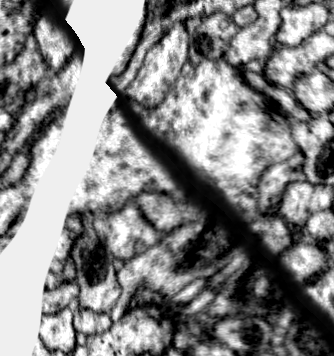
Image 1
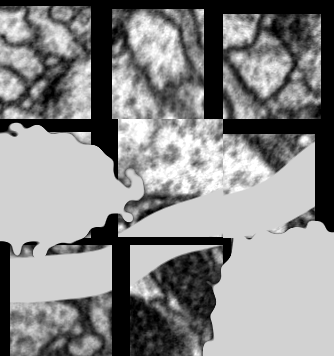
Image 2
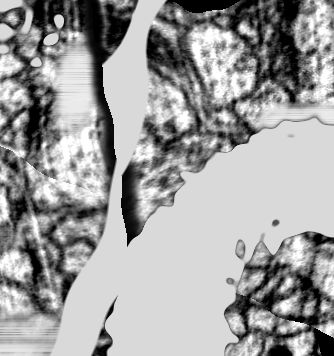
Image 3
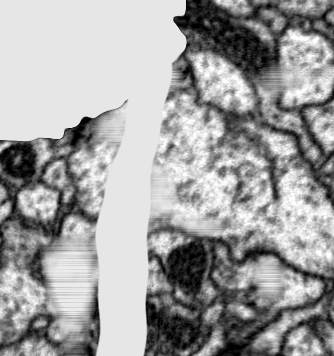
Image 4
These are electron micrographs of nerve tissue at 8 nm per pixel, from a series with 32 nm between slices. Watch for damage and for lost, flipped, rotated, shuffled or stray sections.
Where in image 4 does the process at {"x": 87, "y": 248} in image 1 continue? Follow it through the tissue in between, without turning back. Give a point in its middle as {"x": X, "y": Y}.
{"x": 303, "y": 346}

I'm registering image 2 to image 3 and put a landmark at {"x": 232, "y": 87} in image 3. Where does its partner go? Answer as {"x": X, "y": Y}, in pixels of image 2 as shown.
{"x": 230, "y": 32}

